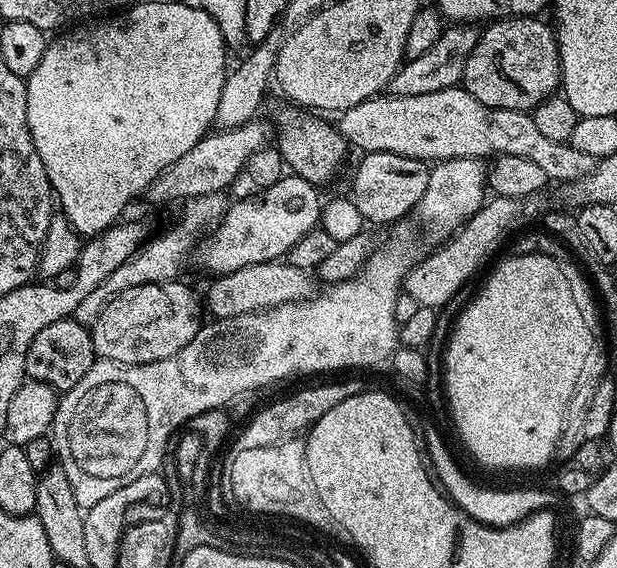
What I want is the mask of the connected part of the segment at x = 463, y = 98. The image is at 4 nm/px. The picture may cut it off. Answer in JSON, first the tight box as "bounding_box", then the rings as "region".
{"bounding_box":[336,87,599,183],"region":[[[455,87],[444,91],[432,91],[429,95],[379,95],[369,97],[364,103],[356,103],[356,107],[341,110],[336,128],[342,134],[347,146],[362,149],[367,153],[391,153],[404,155],[408,159],[437,163],[448,159],[464,159],[476,157],[490,159],[495,155],[503,157],[519,157],[528,159],[528,163],[536,163],[544,171],[547,182],[566,181],[573,183],[584,179],[598,166],[599,158],[576,151],[569,141],[556,143],[547,139],[536,127],[533,116],[524,109],[505,109],[504,107],[488,107],[480,103],[465,87]]]}

